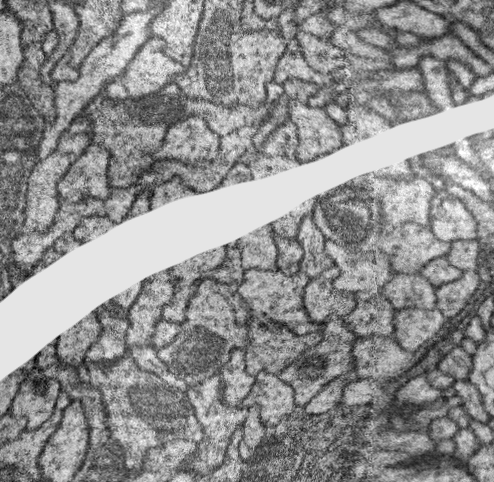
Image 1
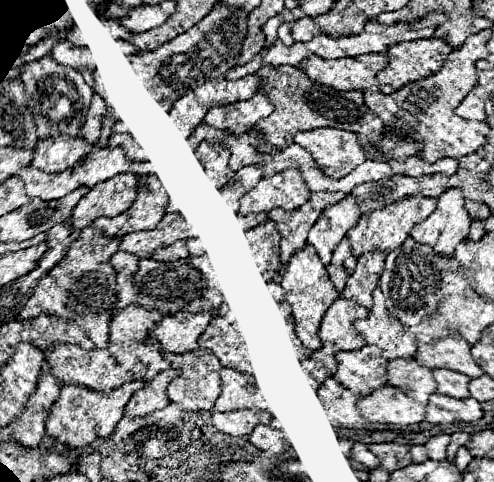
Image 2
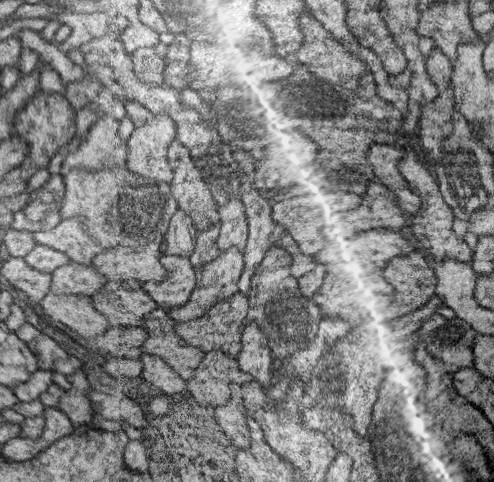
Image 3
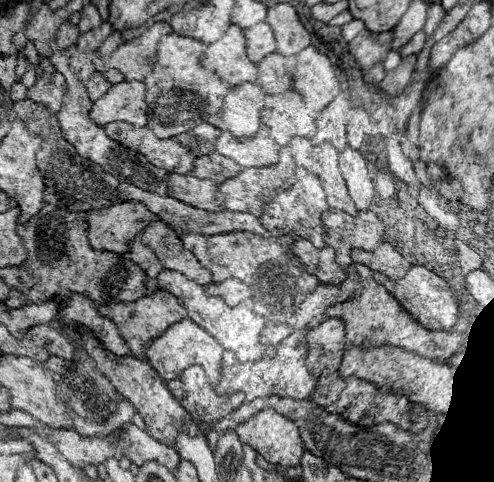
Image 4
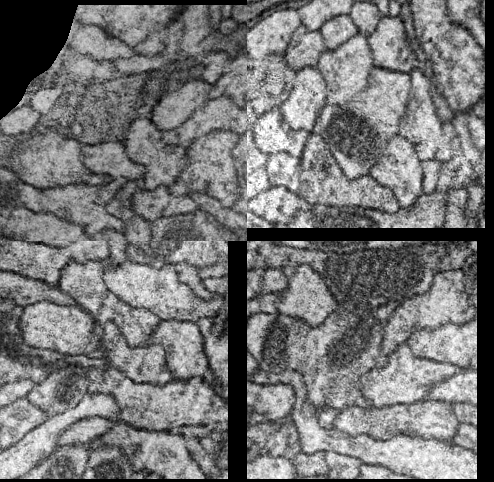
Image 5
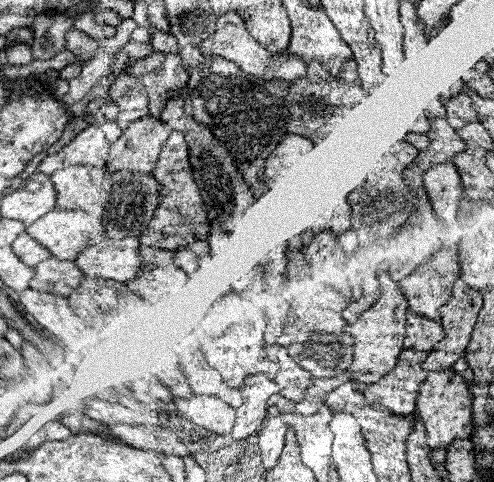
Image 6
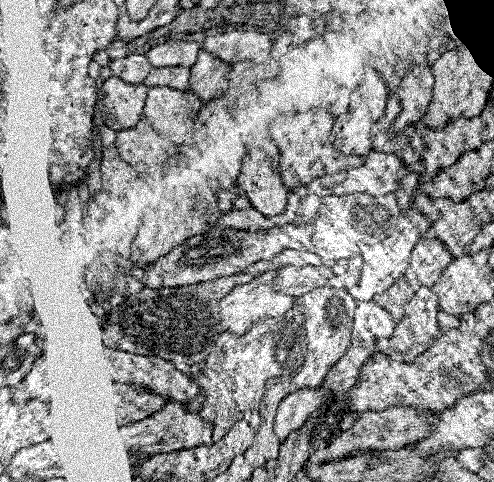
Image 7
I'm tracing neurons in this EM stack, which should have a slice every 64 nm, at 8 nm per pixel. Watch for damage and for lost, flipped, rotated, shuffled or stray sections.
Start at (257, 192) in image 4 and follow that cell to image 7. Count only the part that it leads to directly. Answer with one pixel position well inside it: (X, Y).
(261, 181)

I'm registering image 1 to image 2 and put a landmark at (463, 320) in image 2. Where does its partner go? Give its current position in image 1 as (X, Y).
(406, 214)

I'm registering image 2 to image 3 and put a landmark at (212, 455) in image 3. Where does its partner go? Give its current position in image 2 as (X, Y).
(130, 451)

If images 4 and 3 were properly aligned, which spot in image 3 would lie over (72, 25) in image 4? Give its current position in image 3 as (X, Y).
(86, 58)

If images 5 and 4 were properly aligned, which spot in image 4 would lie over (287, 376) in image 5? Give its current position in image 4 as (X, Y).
(79, 295)

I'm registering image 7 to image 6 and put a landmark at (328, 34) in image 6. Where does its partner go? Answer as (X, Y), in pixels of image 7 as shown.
(191, 436)

